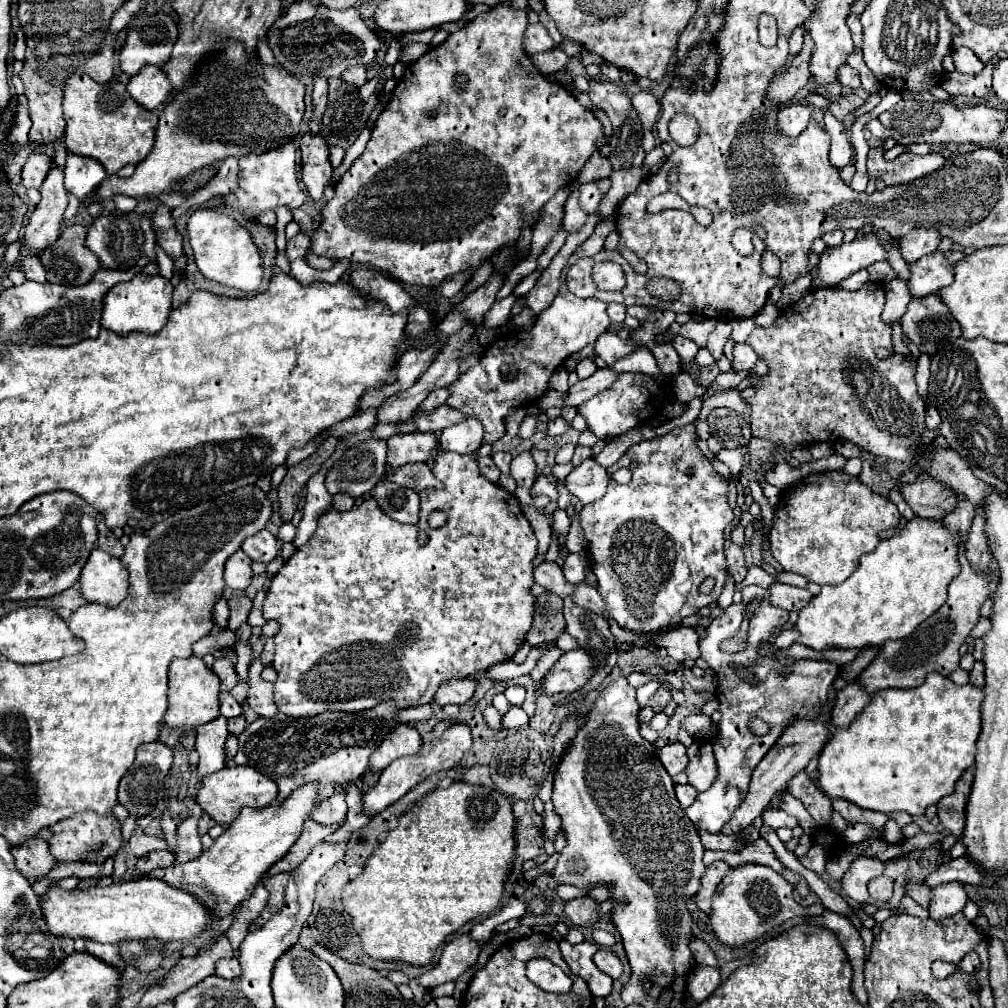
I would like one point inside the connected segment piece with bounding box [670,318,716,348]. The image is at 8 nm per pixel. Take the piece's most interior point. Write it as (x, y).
(698, 331)

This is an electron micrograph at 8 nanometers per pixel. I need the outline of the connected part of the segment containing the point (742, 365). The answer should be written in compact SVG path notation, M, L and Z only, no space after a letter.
M736 344L734 346L734 366L736 370L750 372L758 360L758 354L748 344Z

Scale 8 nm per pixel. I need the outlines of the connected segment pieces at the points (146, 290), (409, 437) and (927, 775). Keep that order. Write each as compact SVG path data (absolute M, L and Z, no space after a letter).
M136 274L128 282L120 282L108 290L104 296L104 310L100 324L116 334L132 334L132 332L146 332L156 334L166 324L172 306L172 284L162 278L160 274Z
M412 432L398 434L386 440L388 444L388 466L402 466L408 462L426 462L430 452L438 448L436 432Z
M936 672L928 674L926 682L922 686L918 686L918 688L910 688L910 690L886 688L886 690L880 690L880 692L872 694L872 702L852 720L852 724L848 728L836 728L834 734L832 734L832 738L824 744L824 748L820 752L820 758L818 758L818 778L816 778L818 790L824 796L828 796L830 800L832 798L842 798L842 800L848 800L848 802L864 808L864 810L874 810L874 812L884 812L884 814L890 814L890 812L908 812L910 816L922 816L928 806L938 804L944 796L952 794L956 780L962 776L962 772L966 768L970 768L974 764L976 742L978 742L978 736L980 736L980 726L982 726L982 714L980 714L980 710L982 710L980 708L982 706L982 698L984 698L982 688L976 688L972 684L958 686L950 678L940 676Z

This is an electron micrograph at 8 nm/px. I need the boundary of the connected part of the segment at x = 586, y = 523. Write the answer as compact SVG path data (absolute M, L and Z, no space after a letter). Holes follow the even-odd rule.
M688 424L674 428L664 436L634 444L608 468L608 472L616 472L622 466L632 466L632 480L628 484L610 480L606 494L596 502L586 504L580 512L580 524L592 554L592 572L598 578L598 592L606 600L608 612L622 628L658 632L716 602L724 588L728 576L724 530L734 520L734 510L728 506L730 480L714 470L712 462L702 454L694 438L694 424ZM706 578L716 580L710 594L700 592L700 584Z

